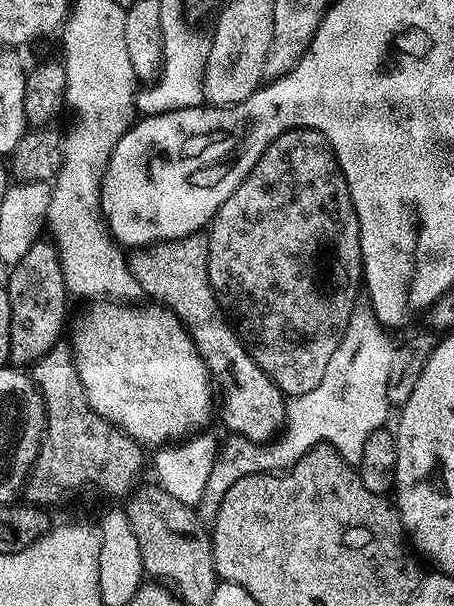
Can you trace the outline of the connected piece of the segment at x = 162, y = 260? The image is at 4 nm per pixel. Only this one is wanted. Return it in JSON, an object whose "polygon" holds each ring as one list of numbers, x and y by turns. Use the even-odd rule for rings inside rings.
{"polygon":[[199,232,180,241,154,243,144,251,130,252,127,260,129,271,139,283,142,294,150,293,154,302,170,309,187,326,191,339,219,386,220,394,222,391,225,395,223,417,228,432,252,441,268,442,285,422,287,398,257,366,255,359,251,359,245,344,237,336,237,330,213,294,209,282,208,236]]}

